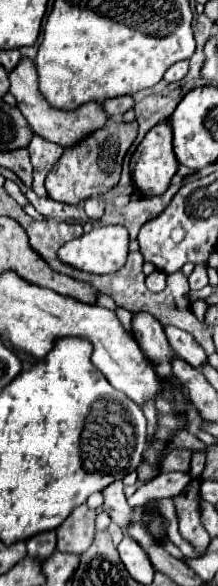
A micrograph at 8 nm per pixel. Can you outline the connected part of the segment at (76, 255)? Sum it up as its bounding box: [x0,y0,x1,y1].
[57,225,129,275]

